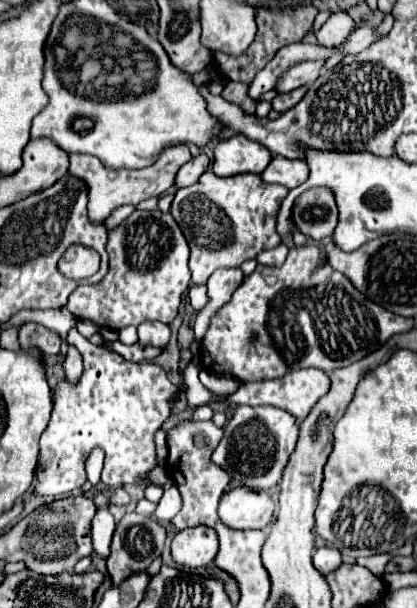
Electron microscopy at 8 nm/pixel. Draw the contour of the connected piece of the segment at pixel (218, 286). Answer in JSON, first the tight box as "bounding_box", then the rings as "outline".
{"bounding_box":[195,269,243,341],"outline":[[[219,269],[215,271],[209,281],[207,281],[207,305],[197,313],[197,321],[195,321],[195,341],[203,341],[203,335],[207,333],[207,323],[211,323],[215,311],[219,311],[219,307],[223,307],[223,303],[227,303],[227,299],[231,299],[233,291],[239,287],[239,283],[243,281],[243,273],[241,269]]]}

